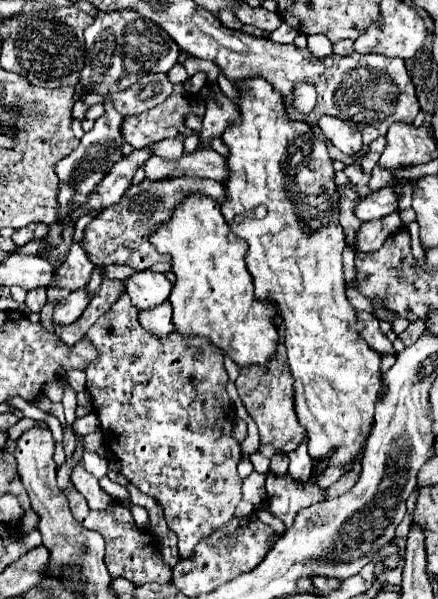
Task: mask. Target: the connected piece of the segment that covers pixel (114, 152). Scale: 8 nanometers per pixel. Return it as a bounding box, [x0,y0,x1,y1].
[56,104,124,220]

